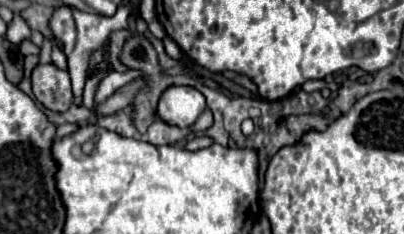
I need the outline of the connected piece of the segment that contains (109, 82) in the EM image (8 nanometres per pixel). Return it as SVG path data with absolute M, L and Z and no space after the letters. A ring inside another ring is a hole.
M128 70L126 72L111 72L97 88L97 94L95 94L95 104L99 102L105 102L117 88L121 88L123 84L131 82L140 76L139 70Z

